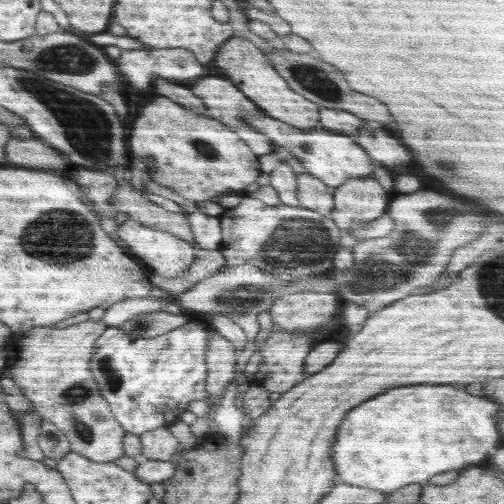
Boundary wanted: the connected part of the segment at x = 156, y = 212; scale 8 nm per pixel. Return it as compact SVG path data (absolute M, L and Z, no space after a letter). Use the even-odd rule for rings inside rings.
M126 180L118 185L109 200L120 217L131 218L144 224L178 236L188 244L196 247L190 223L184 213L174 213L152 203L146 196L128 184Z

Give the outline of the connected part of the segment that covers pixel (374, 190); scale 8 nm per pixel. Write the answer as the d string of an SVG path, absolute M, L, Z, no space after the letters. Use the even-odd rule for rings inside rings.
M373 174L344 181L333 193L330 218L346 233L351 226L366 224L387 212L388 196Z

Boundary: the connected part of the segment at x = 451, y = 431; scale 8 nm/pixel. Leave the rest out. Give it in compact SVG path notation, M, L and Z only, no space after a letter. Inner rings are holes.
M417 384L388 390L343 416L331 446L331 459L338 475L335 482L393 493L409 484L424 485L441 472L460 472L472 465L484 465L488 451L500 444L496 428L498 410L500 406L492 400L444 384Z

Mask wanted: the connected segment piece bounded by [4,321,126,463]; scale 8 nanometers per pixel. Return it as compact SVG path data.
M88 321L61 328L58 326L34 327L23 334L12 334L5 344L5 356L10 366L16 387L26 396L41 418L53 422L69 440L70 450L97 463L115 461L124 454L123 438L125 428L112 414L109 404L100 396L91 368L89 367L95 340L107 332L106 324L101 321Z

